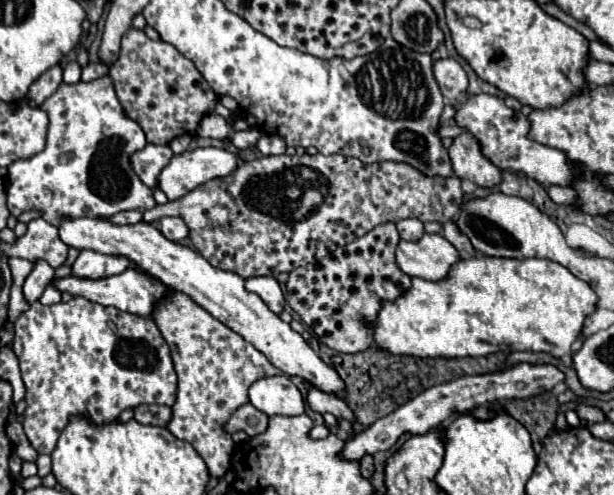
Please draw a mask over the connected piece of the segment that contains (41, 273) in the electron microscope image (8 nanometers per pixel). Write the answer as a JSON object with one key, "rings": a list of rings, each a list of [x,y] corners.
{"rings":[[[35,260],[35,268],[31,270],[31,274],[27,276],[25,284],[23,284],[23,294],[27,302],[37,302],[45,290],[45,286],[49,284],[49,280],[53,278],[55,270],[49,266],[49,262],[45,260]]]}

